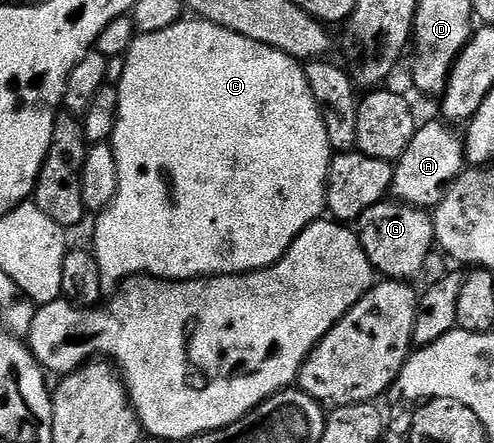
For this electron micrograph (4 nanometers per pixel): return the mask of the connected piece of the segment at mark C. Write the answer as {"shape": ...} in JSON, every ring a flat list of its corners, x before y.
{"shape":[[181,18,174,26,166,30,158,30,154,34,140,34,133,40,132,45,128,47,126,55,123,57,124,69,122,78,118,85,120,97,118,98,118,118,114,126,114,134,110,141,116,161,118,162,118,190,116,198,95,217,96,229,92,232,92,244,90,251,98,262,98,270,104,274,105,281,123,282,129,276,157,276,160,280,194,280,206,276,238,276,242,272,261,272,264,268,278,263,286,254,286,250,302,234,304,228,309,228,315,220,321,219,326,212,326,185,328,182,328,167,332,165,333,151,330,142,326,138,326,126,322,122,322,114,310,86,306,82,306,74,301,61,295,60,285,52,280,52,276,48,271,48,265,44,254,42,242,34,234,34,234,30,226,30,222,26,212,24,208,20,199,18]]}

